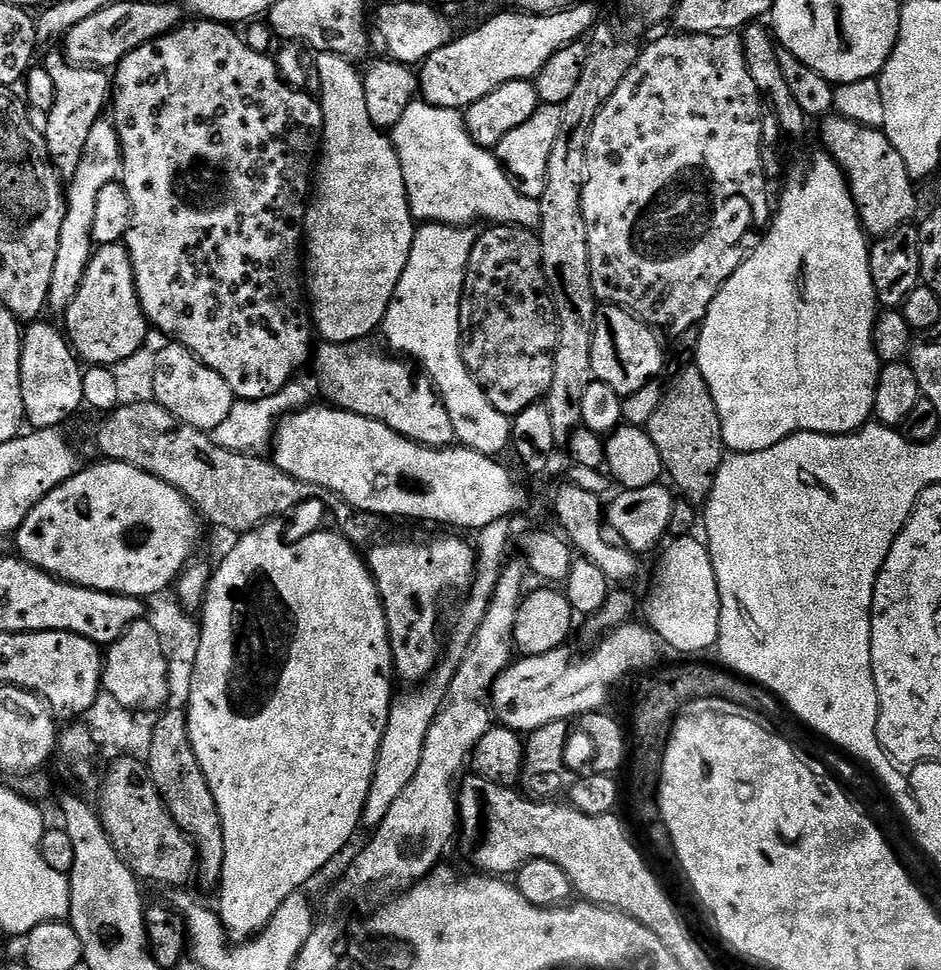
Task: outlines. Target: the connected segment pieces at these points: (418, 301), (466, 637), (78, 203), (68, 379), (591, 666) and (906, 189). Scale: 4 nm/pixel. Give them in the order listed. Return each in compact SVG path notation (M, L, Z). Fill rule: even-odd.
M427 222L417 227L410 258L406 262L406 270L398 289L400 320L394 321L392 328L396 331L397 346L405 352L401 353L413 361L421 360L428 367L425 368L427 375L434 378L436 391L447 406L452 424L456 428L456 440L462 442L463 447L472 448L478 454L496 458L499 457L499 452L509 451L512 442L512 420L494 410L490 398L466 366L464 349L460 347L460 299L464 297L464 279L477 237L477 233L472 231L468 226Z
M499 520L490 526L479 529L475 533L475 545L478 547L478 567L467 593L468 601L456 624L456 641L452 644L452 653L441 659L430 679L415 690L408 690L404 697L397 699L388 716L388 730L380 747L380 760L376 764L376 777L372 780L368 802L364 807L363 823L369 826L381 824L390 810L396 796L406 790L406 786L414 778L422 762L422 750L426 746L426 738L434 718L440 713L442 705L447 701L452 680L460 669L462 658L468 655L472 640L478 634L482 618L486 618L486 610L490 610L490 602L494 598L494 590L498 586L498 578L504 573L504 565L509 559L508 547L512 544L512 528L508 520Z
M102 118L94 124L93 130L90 130L78 170L71 176L66 188L65 214L62 231L59 234L54 275L51 278L50 294L48 295L49 309L56 311L57 314L66 312L69 302L77 296L85 278L85 271L94 255L92 236L98 195L103 187L115 183L122 171L123 150L120 135L117 134L116 125L111 119Z
M32 322L23 329L20 345L22 346L22 362L20 363L20 381L22 382L22 402L24 403L24 415L27 423L33 429L50 428L53 430L59 429L59 424L64 424L80 407L85 407L84 400L84 374L85 369L82 367L81 361L78 359L75 352L72 351L72 345L69 344L67 335L59 327L55 328L52 324L40 324L41 322Z
M629 622L612 629L599 641L593 652L577 660L568 657L567 647L555 648L541 656L524 656L509 665L492 684L490 704L494 716L505 728L521 734L537 732L542 726L559 720L571 721L590 712L599 712L608 695L631 672L648 668L660 656L661 641L650 627Z
M839 114L825 115L822 123L820 134L828 143L827 151L848 179L848 188L869 237L888 236L894 230L911 225L916 216L914 177L885 132Z

